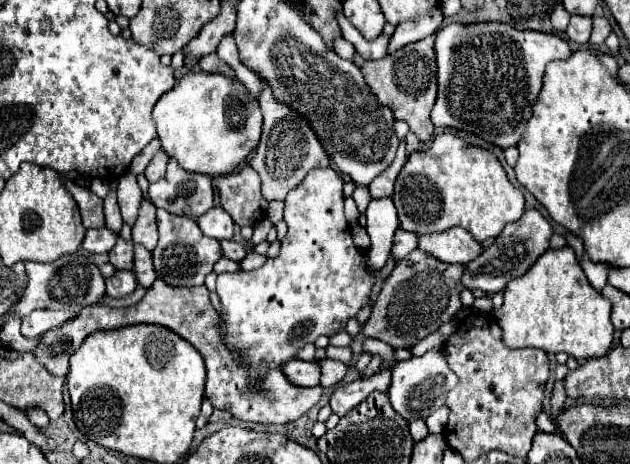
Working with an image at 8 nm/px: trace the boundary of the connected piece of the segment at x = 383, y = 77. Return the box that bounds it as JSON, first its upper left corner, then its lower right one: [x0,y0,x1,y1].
[355,35,437,141]

